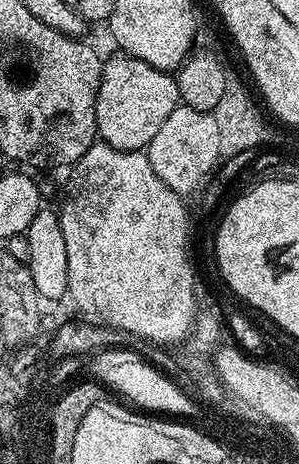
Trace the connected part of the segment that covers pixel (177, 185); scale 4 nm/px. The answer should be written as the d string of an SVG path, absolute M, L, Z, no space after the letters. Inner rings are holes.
M180 105L169 113L165 125L161 125L157 137L153 137L145 149L145 154L149 157L149 165L153 165L153 173L157 173L157 177L161 177L169 189L187 197L190 191L198 192L208 176L216 170L221 159L220 149L220 130L214 114Z

